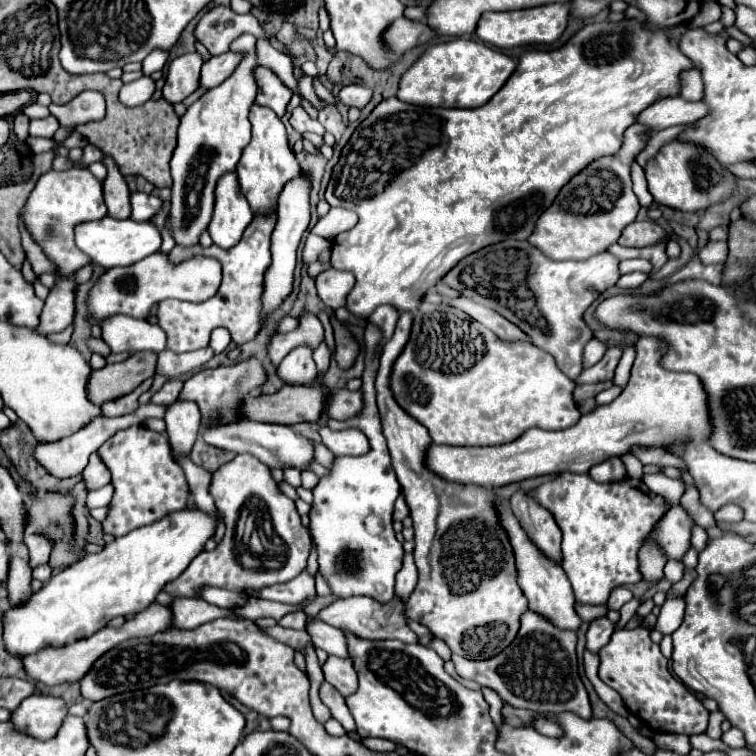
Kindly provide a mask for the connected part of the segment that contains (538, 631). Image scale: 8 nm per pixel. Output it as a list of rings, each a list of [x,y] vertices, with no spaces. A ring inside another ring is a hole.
[[[527,609],[521,615],[521,627],[515,641],[499,655],[485,661],[469,661],[465,657],[453,655],[453,662],[446,661],[444,668],[453,677],[459,675],[463,679],[479,683],[481,687],[491,687],[493,691],[499,693],[499,697],[505,703],[513,707],[531,709],[539,713],[571,711],[583,719],[591,719],[589,695],[577,673],[575,643],[577,637],[573,631],[559,629],[543,615]]]

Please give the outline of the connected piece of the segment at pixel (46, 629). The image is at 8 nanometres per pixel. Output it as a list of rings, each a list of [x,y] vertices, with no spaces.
[[[197,509],[169,513],[157,523],[143,525],[105,545],[99,553],[87,553],[81,561],[53,575],[41,591],[19,607],[11,607],[3,619],[3,639],[13,655],[37,653],[45,645],[67,645],[89,637],[113,617],[137,615],[155,603],[167,583],[179,577],[215,535],[217,515]]]

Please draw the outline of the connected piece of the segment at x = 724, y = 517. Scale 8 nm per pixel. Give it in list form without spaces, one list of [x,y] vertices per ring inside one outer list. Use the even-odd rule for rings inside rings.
[[[725,505],[723,509],[715,511],[713,515],[717,521],[723,521],[723,523],[739,523],[743,519],[743,509],[739,505]]]

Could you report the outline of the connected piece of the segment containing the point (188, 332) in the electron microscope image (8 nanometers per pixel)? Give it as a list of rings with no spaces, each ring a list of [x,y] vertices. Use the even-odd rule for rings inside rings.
[[[275,215],[253,217],[253,221],[245,229],[239,245],[235,245],[233,249],[227,249],[227,251],[217,249],[215,245],[211,245],[209,249],[195,245],[195,249],[175,247],[169,253],[169,261],[173,265],[187,261],[189,257],[197,257],[197,255],[203,255],[203,257],[209,255],[209,257],[217,259],[223,269],[223,281],[221,281],[217,295],[213,295],[205,303],[183,303],[177,299],[165,299],[157,305],[157,325],[167,333],[167,349],[171,349],[175,353],[203,349],[209,343],[211,331],[217,327],[225,327],[231,333],[231,341],[239,347],[245,345],[247,341],[255,339],[255,335],[259,331],[257,309],[261,309],[261,279],[263,279],[265,269],[269,267],[269,237],[271,237],[275,219],[277,219]]]

